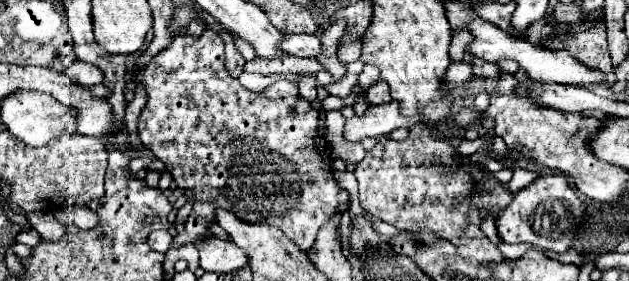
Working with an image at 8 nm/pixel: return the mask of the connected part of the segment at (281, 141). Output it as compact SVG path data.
M206 30L202 36L174 38L172 44L154 56L144 70L134 74L136 80L144 84L148 96L136 124L138 138L160 160L170 164L170 174L178 188L192 190L196 200L186 220L186 228L180 228L174 236L174 246L180 248L212 236L210 224L216 222L216 210L222 208L236 214L238 220L280 228L290 240L308 252L316 242L320 226L336 212L340 192L332 176L330 150L318 134L318 110L300 96L298 84L288 80L278 80L262 92L244 88L238 78L232 78L224 68L224 60L224 42L220 34Z

